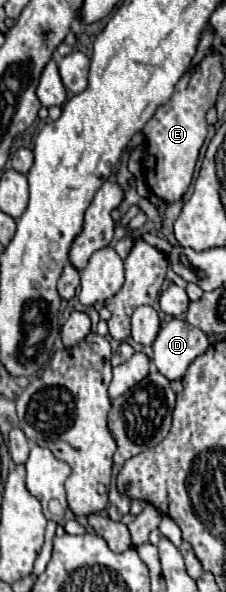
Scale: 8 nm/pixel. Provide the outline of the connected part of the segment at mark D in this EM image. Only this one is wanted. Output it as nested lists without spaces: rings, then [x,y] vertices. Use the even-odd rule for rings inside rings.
[[[181,318],[163,322],[153,342],[153,362],[167,380],[181,380],[187,366],[209,348],[201,330]]]

